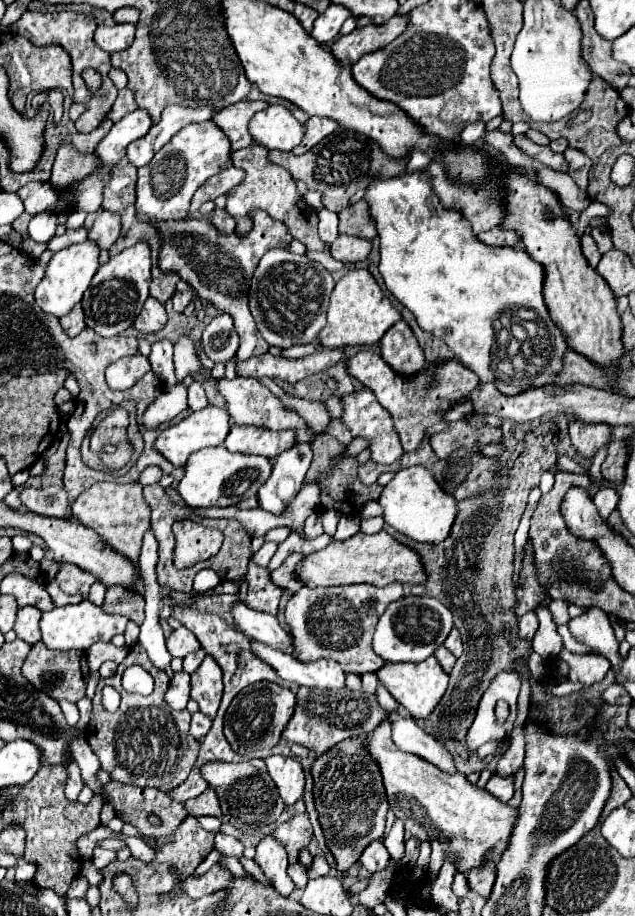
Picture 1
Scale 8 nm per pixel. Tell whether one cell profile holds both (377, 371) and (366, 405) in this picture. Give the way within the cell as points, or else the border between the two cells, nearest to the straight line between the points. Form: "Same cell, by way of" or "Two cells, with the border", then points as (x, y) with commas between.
Two cells, with the border (364, 386), (372, 389), (380, 405), (390, 412), (393, 426), (396, 426), (396, 431), (405, 452)

